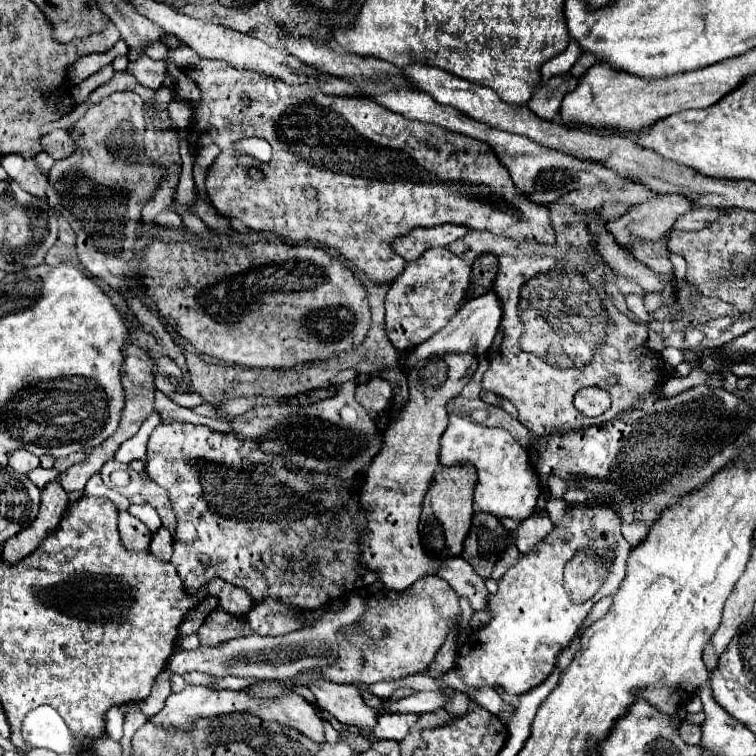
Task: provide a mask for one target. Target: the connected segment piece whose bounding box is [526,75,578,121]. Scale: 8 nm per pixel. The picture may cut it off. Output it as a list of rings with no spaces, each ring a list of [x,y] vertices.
[[[558,75],[558,77],[552,77],[548,83],[540,85],[532,99],[526,103],[526,107],[540,119],[554,119],[558,109],[560,109],[560,101],[564,99],[564,95],[568,91],[572,91],[576,87],[576,79],[566,79],[566,75]]]

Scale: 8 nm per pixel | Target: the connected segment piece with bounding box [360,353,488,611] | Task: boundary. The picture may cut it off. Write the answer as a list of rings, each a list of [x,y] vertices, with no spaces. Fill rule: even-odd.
[[[464,353],[432,357],[432,361],[422,361],[408,373],[410,399],[388,425],[382,449],[366,471],[360,497],[362,505],[366,505],[370,511],[368,525],[360,541],[362,563],[378,573],[386,589],[404,591],[424,575],[438,575],[446,579],[452,589],[456,589],[458,597],[468,599],[474,611],[486,609],[488,605],[488,589],[484,579],[468,561],[464,561],[464,557],[450,557],[440,563],[436,557],[426,555],[420,545],[418,521],[422,499],[430,487],[434,471],[438,469],[440,433],[444,433],[444,425],[448,425],[448,413],[444,405],[452,397],[460,395],[460,391],[472,379],[476,367],[476,357],[472,357],[472,353]]]

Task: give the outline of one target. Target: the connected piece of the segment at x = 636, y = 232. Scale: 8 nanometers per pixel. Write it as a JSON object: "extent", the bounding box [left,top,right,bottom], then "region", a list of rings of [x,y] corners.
{"extent":[606,195,692,247],"region":[[[658,195],[642,205],[634,205],[632,213],[610,221],[606,229],[626,247],[634,241],[658,241],[670,231],[672,221],[690,209],[692,205],[684,195]]]}

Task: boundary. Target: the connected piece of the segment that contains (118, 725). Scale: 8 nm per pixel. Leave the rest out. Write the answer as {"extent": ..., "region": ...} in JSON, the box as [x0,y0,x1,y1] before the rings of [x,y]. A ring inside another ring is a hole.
{"extent":[106,707,124,741],"region":[[[110,707],[106,713],[106,733],[116,741],[120,741],[122,737],[122,723],[124,723],[122,711],[118,707]]]}

